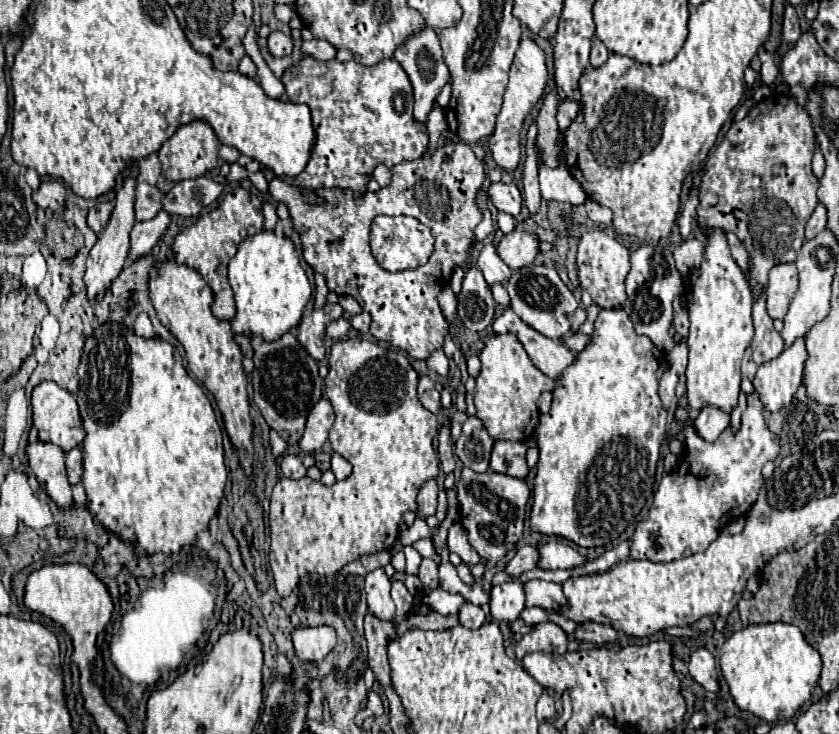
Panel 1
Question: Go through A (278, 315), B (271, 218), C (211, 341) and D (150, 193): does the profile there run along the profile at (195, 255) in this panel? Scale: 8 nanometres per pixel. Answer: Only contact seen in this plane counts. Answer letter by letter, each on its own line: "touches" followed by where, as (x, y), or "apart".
A: touches (227, 271)
B: touches (262, 215)
C: touches (206, 285)
D: apart

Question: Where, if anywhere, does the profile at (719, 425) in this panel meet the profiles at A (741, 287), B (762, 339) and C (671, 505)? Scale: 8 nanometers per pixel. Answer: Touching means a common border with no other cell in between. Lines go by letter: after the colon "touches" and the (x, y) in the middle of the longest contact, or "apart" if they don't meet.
A: touches (714, 407)
B: apart
C: touches (702, 437)

